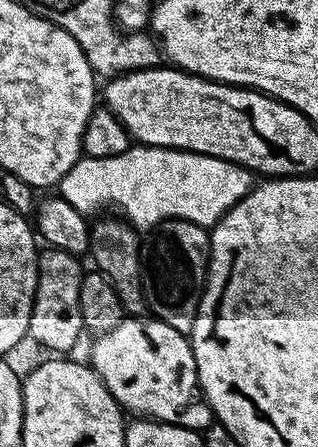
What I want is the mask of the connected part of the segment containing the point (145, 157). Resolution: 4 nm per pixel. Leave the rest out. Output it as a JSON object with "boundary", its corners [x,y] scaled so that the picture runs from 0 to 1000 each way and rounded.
{"boundary":[[[406,327],[384,345],[346,353],[255,353],[192,398],[182,430],[208,452],[220,452],[220,461],[233,461],[233,470],[267,479],[314,474],[355,456],[390,472],[387,490],[431,515],[475,515],[506,492],[594,492],[623,506],[664,512],[796,418],[796,387],[698,353],[638,349],[619,340],[566,340],[553,331]]]}

